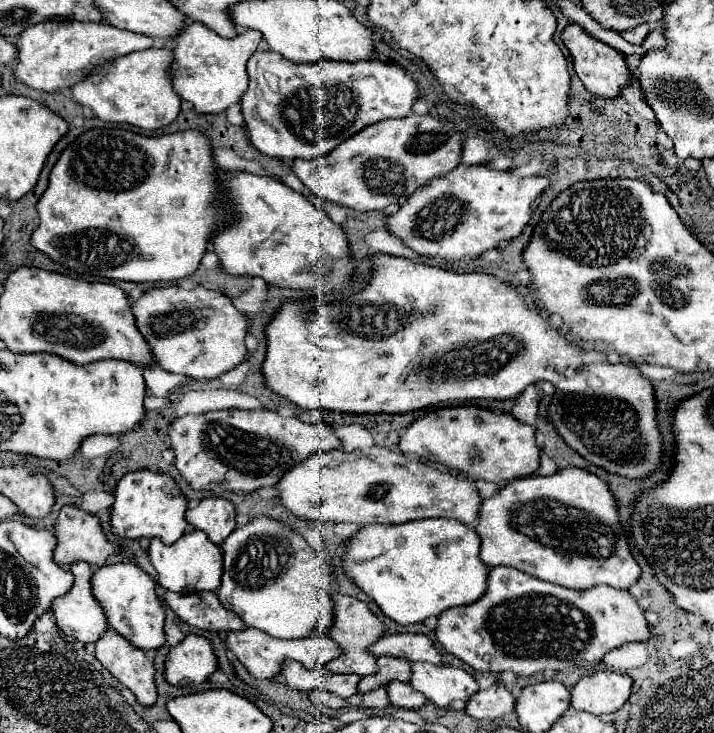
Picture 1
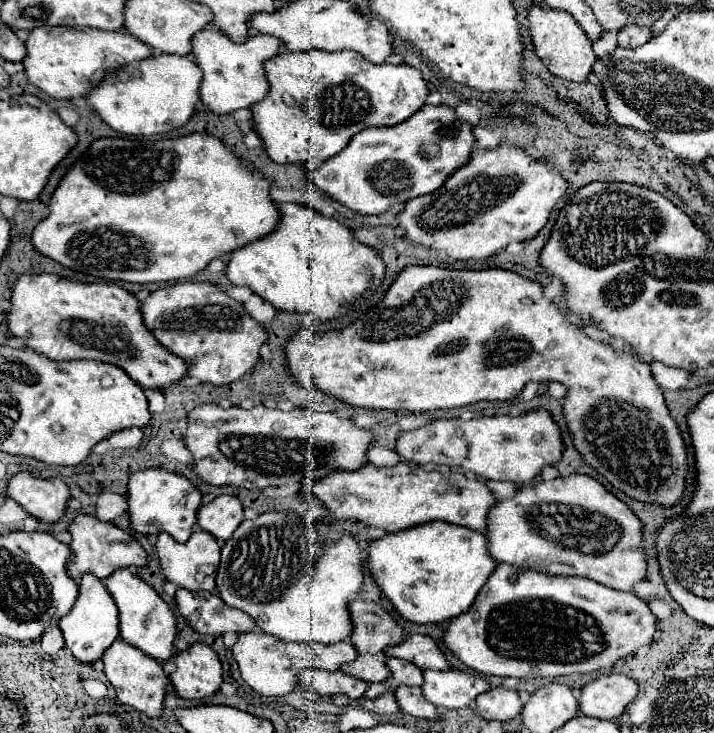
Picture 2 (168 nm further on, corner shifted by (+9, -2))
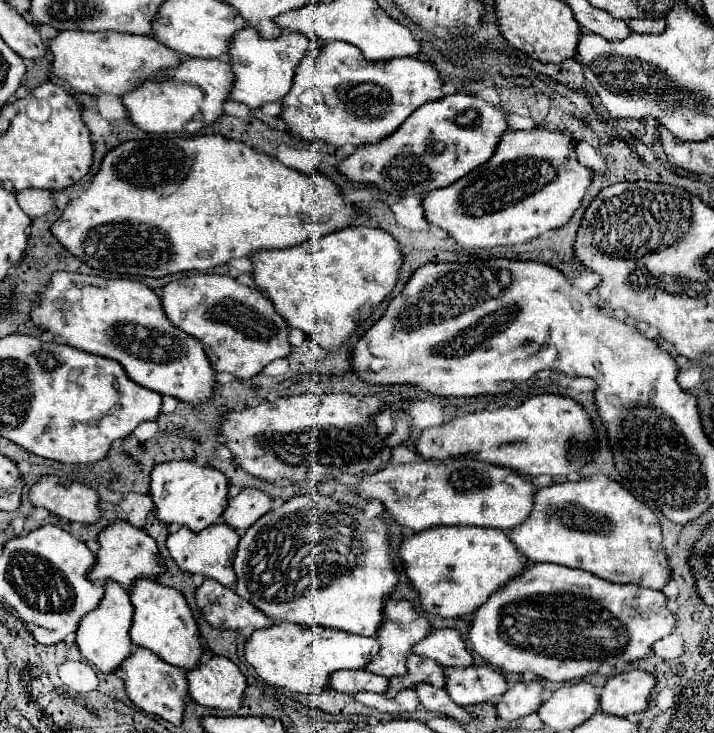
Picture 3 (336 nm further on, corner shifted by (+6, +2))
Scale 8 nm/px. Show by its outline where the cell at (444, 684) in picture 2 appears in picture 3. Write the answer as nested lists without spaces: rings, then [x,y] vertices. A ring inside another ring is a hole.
[[[471,665],[463,669],[445,669],[447,693],[461,707],[471,707],[475,703],[485,703],[499,699],[507,691],[505,675],[489,665]]]

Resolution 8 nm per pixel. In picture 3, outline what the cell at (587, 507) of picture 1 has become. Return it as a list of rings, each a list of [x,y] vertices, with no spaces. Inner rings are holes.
[[[593,475],[581,479],[579,483],[563,481],[539,489],[535,493],[535,507],[529,519],[517,525],[509,533],[509,537],[519,547],[519,551],[527,559],[531,559],[531,563],[557,563],[565,567],[585,569],[605,581],[635,583],[649,589],[663,589],[671,579],[671,567],[659,543],[661,541],[659,519],[645,503],[631,495],[623,485],[605,475]]]

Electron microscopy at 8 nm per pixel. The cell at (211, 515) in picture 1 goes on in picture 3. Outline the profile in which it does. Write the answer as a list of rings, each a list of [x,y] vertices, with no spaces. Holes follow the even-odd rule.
[[[243,489],[237,497],[229,499],[229,507],[223,513],[223,521],[235,531],[247,531],[259,517],[273,509],[273,499],[259,489]]]

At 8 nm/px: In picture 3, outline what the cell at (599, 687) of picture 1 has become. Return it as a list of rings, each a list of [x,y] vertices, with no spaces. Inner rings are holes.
[[[639,669],[613,675],[601,693],[601,711],[627,717],[647,709],[655,675]]]

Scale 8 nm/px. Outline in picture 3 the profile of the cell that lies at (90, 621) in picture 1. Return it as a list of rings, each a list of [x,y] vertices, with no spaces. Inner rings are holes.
[[[107,581],[105,597],[101,605],[81,619],[77,629],[77,645],[81,655],[93,663],[101,673],[113,673],[121,667],[121,663],[133,653],[133,641],[129,637],[129,629],[133,623],[133,605],[129,599],[129,591],[123,589],[117,581]]]

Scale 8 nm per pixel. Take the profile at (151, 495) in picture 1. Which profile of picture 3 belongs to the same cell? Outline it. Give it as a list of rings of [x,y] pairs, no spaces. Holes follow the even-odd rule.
[[[167,461],[151,471],[151,497],[155,501],[157,519],[167,525],[185,525],[191,531],[201,531],[215,525],[229,501],[229,479],[215,467],[197,465],[193,461]]]

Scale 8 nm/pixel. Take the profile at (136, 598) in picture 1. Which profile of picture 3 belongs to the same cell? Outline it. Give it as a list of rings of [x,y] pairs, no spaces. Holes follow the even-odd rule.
[[[137,579],[137,583],[131,589],[131,603],[135,607],[131,639],[137,647],[145,647],[155,655],[159,655],[161,659],[165,659],[167,663],[185,671],[191,671],[199,665],[205,647],[201,643],[201,635],[197,621],[193,619],[193,611],[181,591],[149,579]]]

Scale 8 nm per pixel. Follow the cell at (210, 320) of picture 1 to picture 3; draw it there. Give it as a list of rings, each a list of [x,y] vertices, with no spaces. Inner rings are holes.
[[[191,275],[177,279],[165,285],[161,301],[169,321],[203,343],[213,369],[219,373],[225,371],[239,379],[249,379],[271,361],[291,353],[287,341],[289,325],[275,311],[271,299],[259,289],[237,283],[233,277]]]

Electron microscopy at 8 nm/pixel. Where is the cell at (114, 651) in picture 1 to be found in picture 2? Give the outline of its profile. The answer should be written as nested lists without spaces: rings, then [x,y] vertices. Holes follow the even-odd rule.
[[[116,639],[112,643],[112,647],[108,647],[108,651],[104,651],[102,663],[104,663],[104,673],[106,673],[108,681],[114,685],[116,695],[122,703],[134,707],[136,711],[146,713],[148,717],[160,717],[162,699],[168,691],[168,677],[156,659],[144,655],[140,649],[124,643],[122,639]]]

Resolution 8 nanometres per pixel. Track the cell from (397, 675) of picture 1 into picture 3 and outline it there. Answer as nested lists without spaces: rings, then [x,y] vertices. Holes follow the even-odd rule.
[[[411,655],[407,659],[407,675],[403,677],[391,677],[389,679],[389,689],[387,689],[387,697],[395,697],[399,691],[415,687],[419,683],[431,683],[435,687],[445,687],[445,679],[443,679],[443,667],[427,657],[421,655]]]

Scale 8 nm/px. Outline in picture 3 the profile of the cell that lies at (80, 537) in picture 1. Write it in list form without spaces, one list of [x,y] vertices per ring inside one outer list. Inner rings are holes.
[[[115,521],[111,523],[101,535],[99,535],[101,551],[97,553],[97,563],[93,565],[91,573],[87,575],[93,583],[105,583],[107,579],[121,583],[123,587],[131,589],[131,585],[139,577],[155,577],[165,573],[165,567],[159,557],[159,549],[153,537],[147,535],[147,531],[133,527],[127,521]]]

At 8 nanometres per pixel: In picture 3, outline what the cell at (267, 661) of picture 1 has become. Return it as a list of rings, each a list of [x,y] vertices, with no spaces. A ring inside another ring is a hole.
[[[279,623],[267,629],[257,629],[247,645],[245,659],[257,675],[275,687],[285,687],[293,693],[323,693],[329,675],[339,669],[363,669],[379,653],[375,637],[351,635],[325,627],[299,627],[297,623]]]

